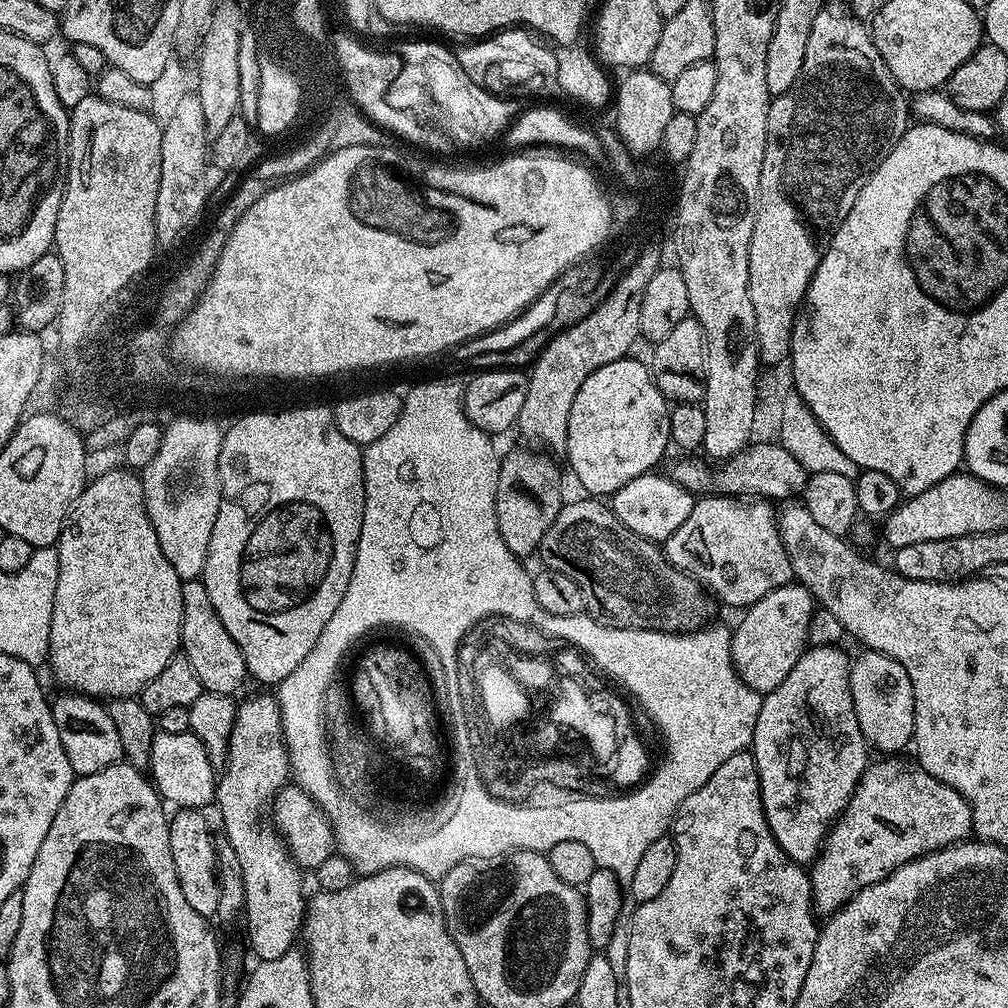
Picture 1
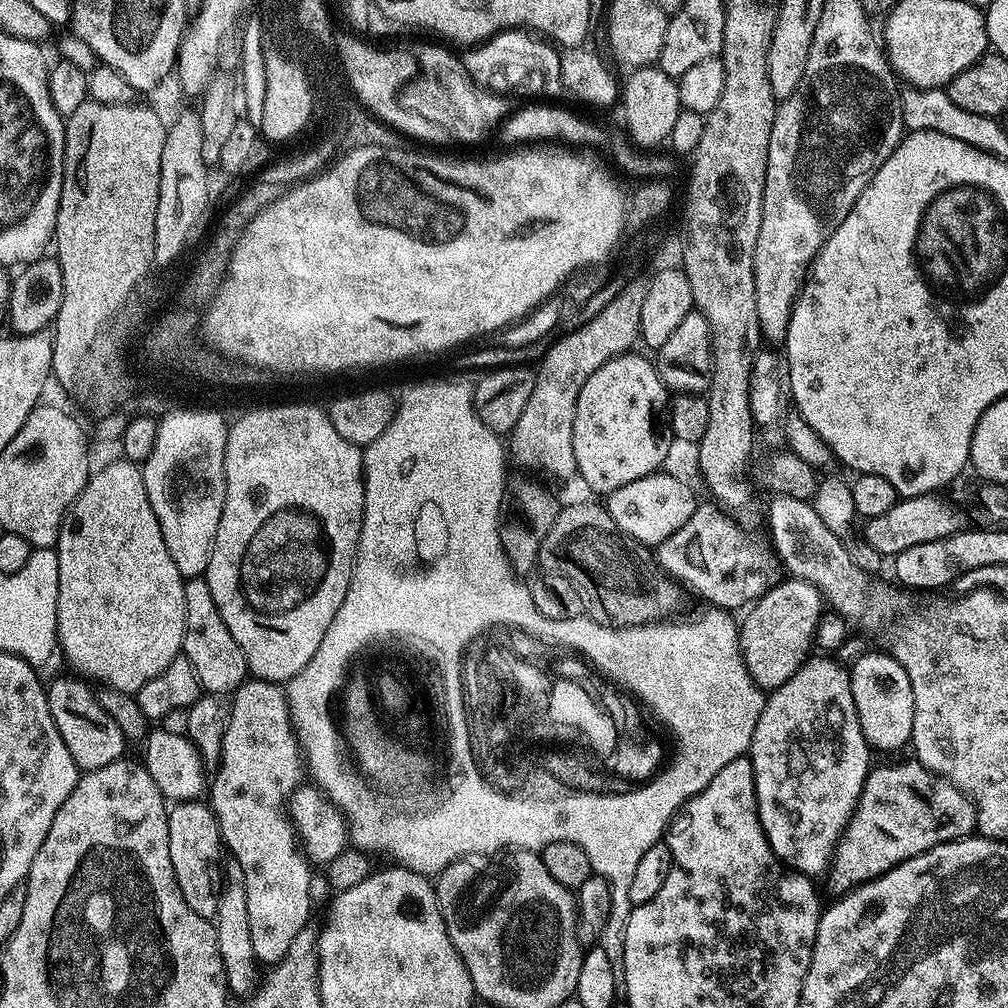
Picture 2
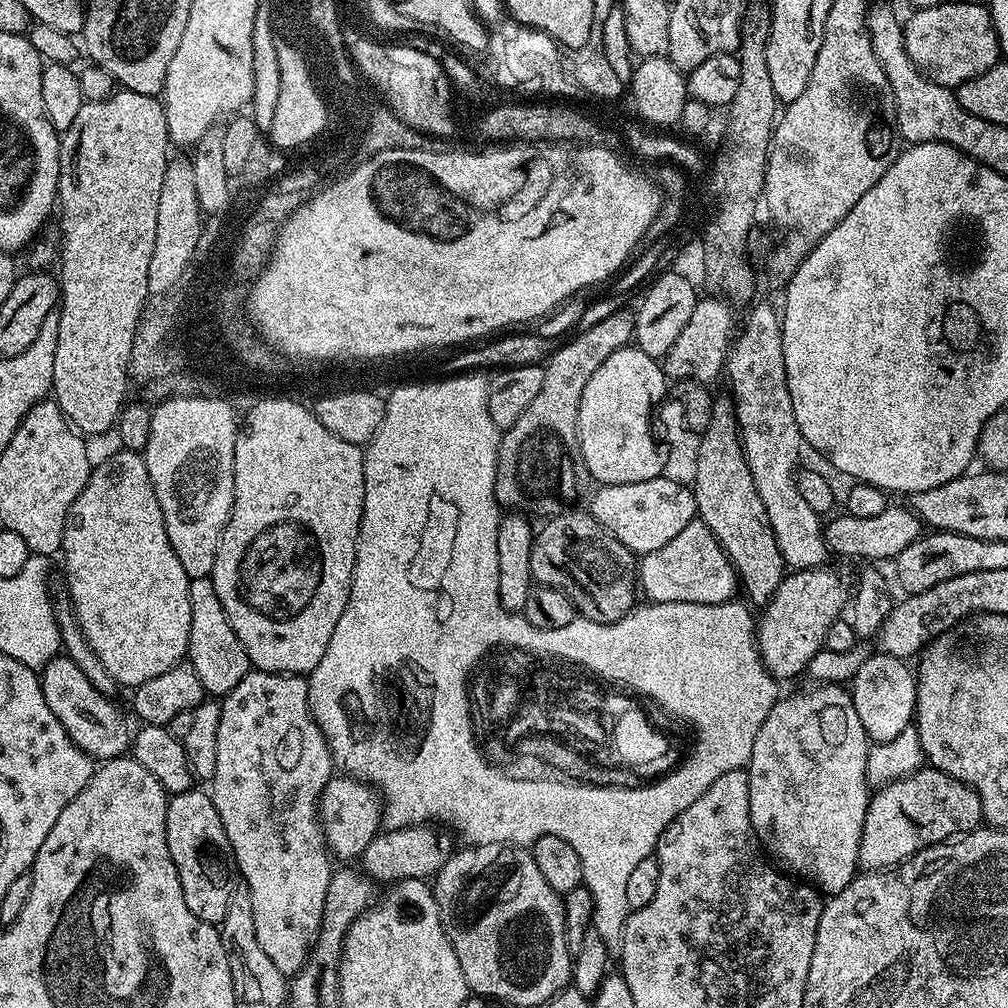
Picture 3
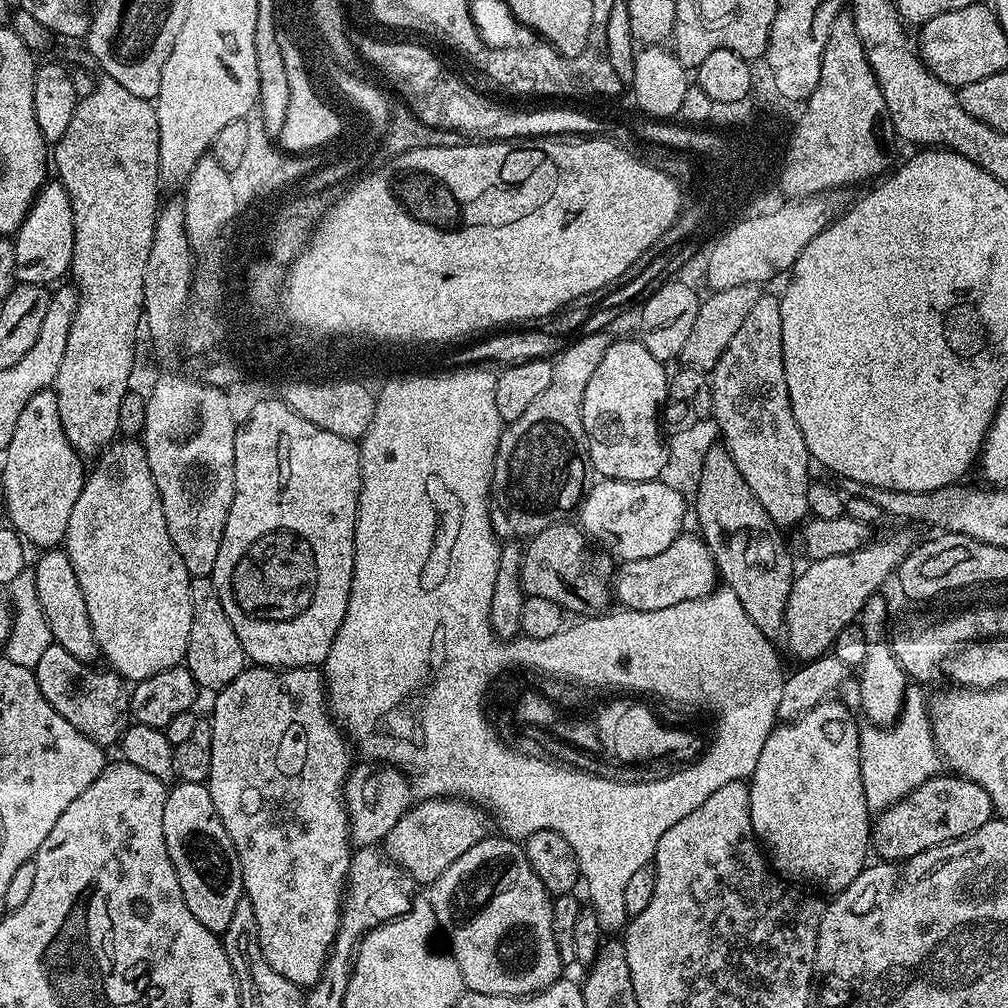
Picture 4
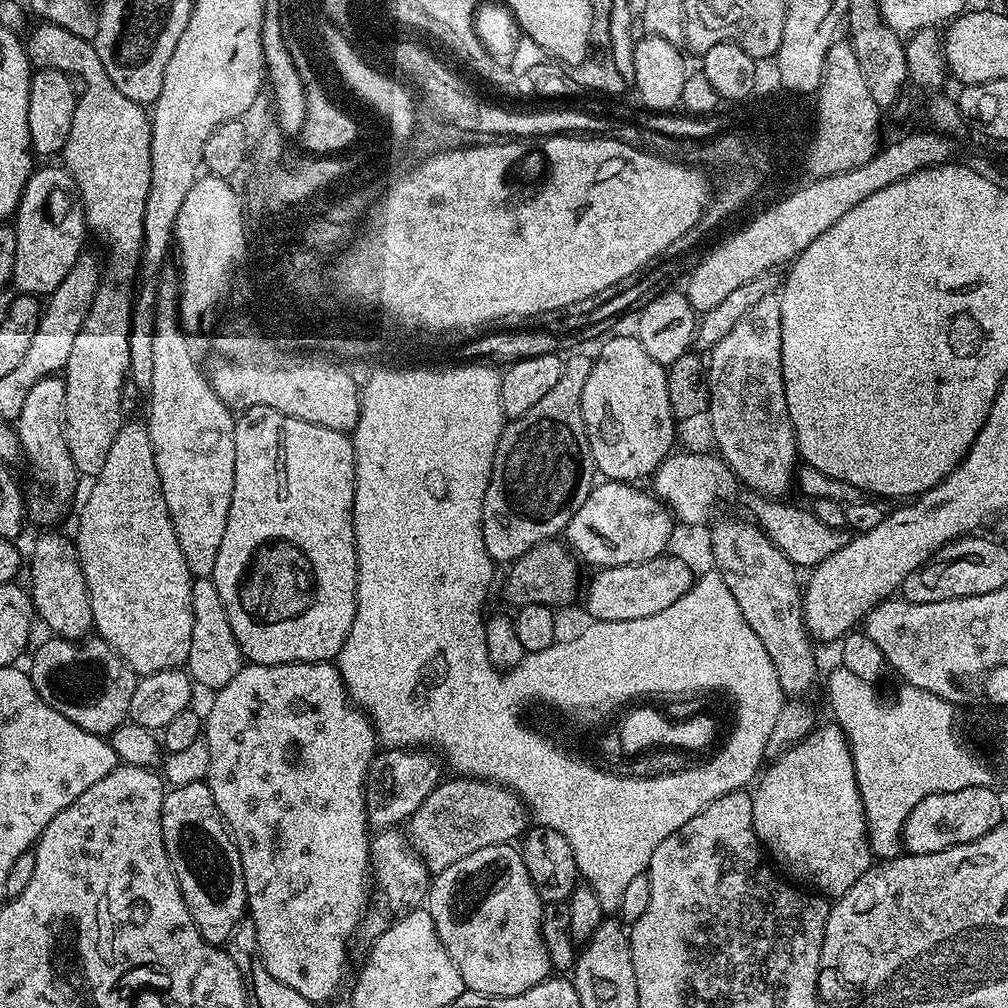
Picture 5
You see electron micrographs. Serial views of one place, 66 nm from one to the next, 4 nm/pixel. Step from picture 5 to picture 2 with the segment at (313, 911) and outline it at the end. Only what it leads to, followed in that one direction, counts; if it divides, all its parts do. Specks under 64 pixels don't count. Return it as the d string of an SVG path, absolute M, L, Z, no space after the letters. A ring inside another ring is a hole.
M245 679L244 683L231 693L230 707L227 709L228 721L224 723L224 737L222 738L222 758L220 764L214 769L213 778L210 780L210 792L212 788L212 800L210 807L216 815L216 821L220 827L220 836L224 839L224 847L242 866L242 874L246 878L246 911L250 918L250 942L254 946L254 954L257 961L264 966L275 966L284 960L294 946L294 938L309 927L308 915L312 912L312 871L313 865L307 855L302 851L301 841L298 839L298 831L290 815L290 801L297 788L301 787L303 776L306 776L306 760L302 755L302 744L296 733L296 726L292 720L292 707L289 704L287 691L279 683L270 680Z

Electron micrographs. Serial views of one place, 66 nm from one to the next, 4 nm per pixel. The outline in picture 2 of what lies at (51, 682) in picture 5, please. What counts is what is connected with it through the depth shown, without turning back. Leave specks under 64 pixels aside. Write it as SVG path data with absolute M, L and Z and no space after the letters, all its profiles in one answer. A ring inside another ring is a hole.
M75 675L72 676L60 676L53 684L47 685L50 714L54 718L54 726L58 726L58 734L62 734L62 742L66 742L66 750L70 750L70 758L74 758L81 773L102 770L102 766L110 766L110 762L119 760L125 755L124 732L118 730L114 718L110 718L110 714L106 714L106 710L102 710L95 691L91 687L88 689L89 685L83 679L77 678Z

